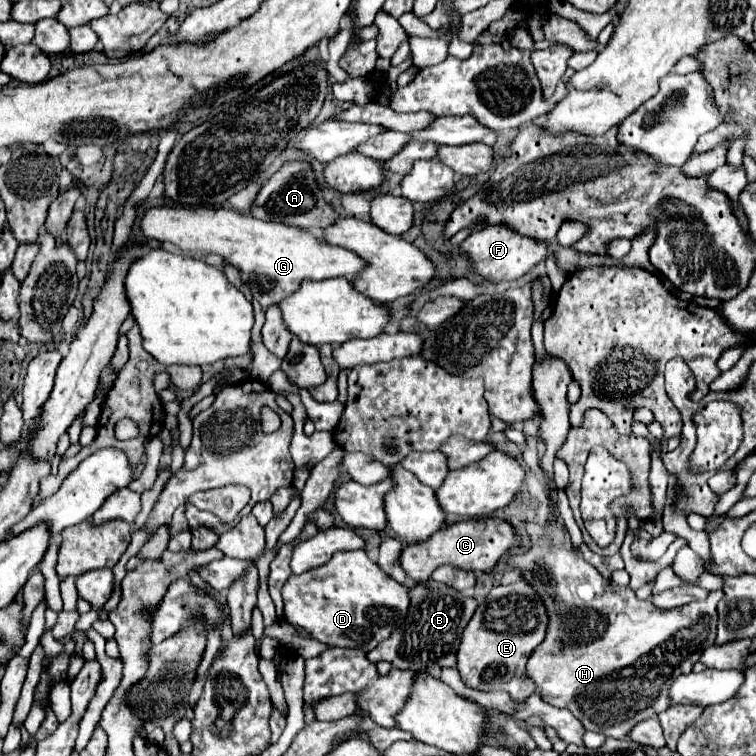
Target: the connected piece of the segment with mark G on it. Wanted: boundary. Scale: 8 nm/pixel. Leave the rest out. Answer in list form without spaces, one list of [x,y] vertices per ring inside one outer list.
[[[169,205],[151,207],[141,217],[141,231],[147,239],[155,239],[159,243],[171,243],[191,255],[195,255],[195,253],[219,255],[223,263],[239,269],[241,281],[249,285],[253,299],[259,301],[259,305],[263,309],[283,301],[285,297],[289,297],[289,293],[297,291],[305,277],[313,277],[315,281],[329,279],[329,277],[341,277],[341,275],[353,277],[353,273],[357,273],[357,269],[361,269],[361,259],[355,253],[349,253],[347,249],[321,245],[321,241],[317,241],[317,237],[313,237],[311,233],[305,233],[297,227],[289,227],[285,223],[261,221],[251,215],[237,213],[237,211],[225,209],[225,207],[183,207],[183,205],[179,205],[179,207],[169,207]]]

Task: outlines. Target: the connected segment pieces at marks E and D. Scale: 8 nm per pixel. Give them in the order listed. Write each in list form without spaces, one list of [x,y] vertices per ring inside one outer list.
[[[517,581],[491,589],[485,603],[481,603],[473,613],[457,647],[457,669],[463,683],[479,691],[507,691],[513,703],[523,703],[535,693],[533,681],[525,677],[525,663],[533,649],[545,639],[545,629],[545,607],[537,601],[537,593],[531,593],[529,585]]]
[[[363,549],[359,551],[339,551],[333,557],[317,567],[309,569],[309,573],[289,577],[283,591],[283,617],[289,625],[297,629],[305,629],[313,639],[331,645],[331,647],[359,647],[371,651],[377,647],[389,633],[401,625],[401,619],[409,607],[409,589],[385,575],[377,563],[373,563]]]

